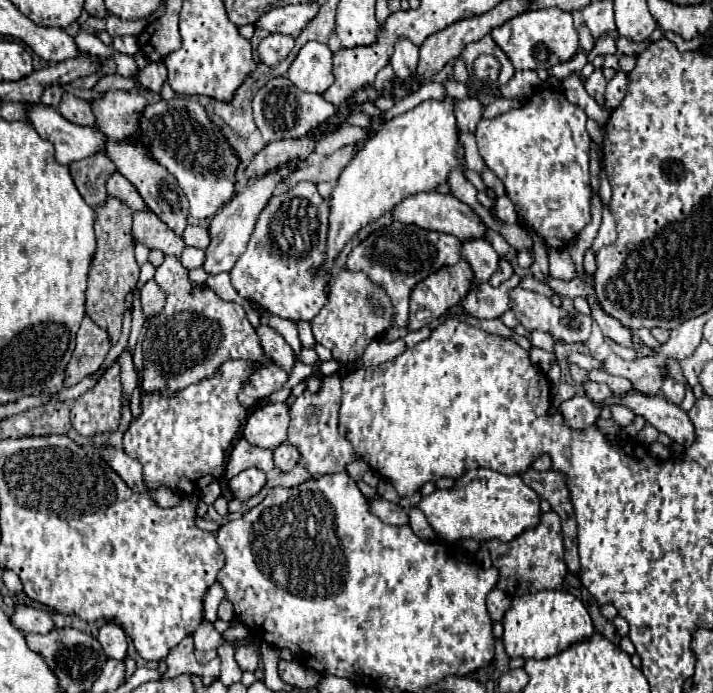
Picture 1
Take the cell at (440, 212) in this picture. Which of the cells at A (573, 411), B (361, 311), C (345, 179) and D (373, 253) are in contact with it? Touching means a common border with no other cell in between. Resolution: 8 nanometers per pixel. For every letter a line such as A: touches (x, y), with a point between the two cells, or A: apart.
A: apart
B: apart
C: touches (412, 194)
D: touches (428, 229)

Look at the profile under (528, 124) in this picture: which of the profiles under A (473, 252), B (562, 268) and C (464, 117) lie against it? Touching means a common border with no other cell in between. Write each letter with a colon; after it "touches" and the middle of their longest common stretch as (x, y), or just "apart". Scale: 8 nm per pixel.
A: apart
B: touches (557, 248)
C: touches (477, 124)

